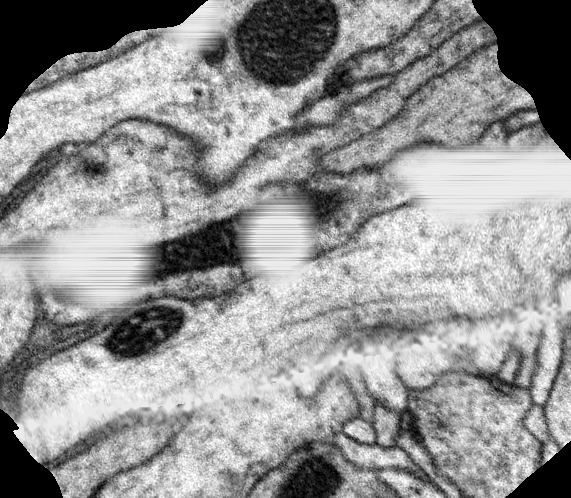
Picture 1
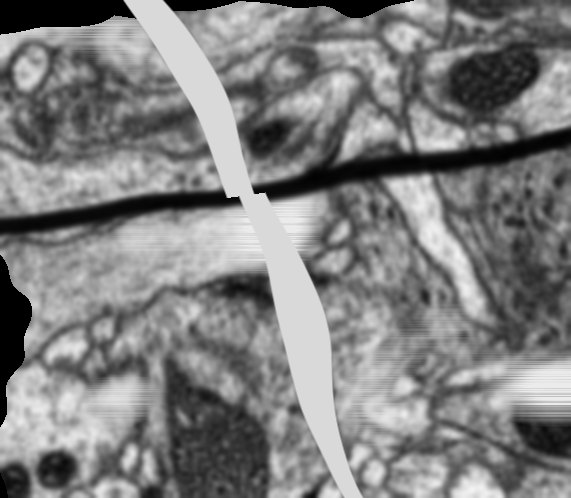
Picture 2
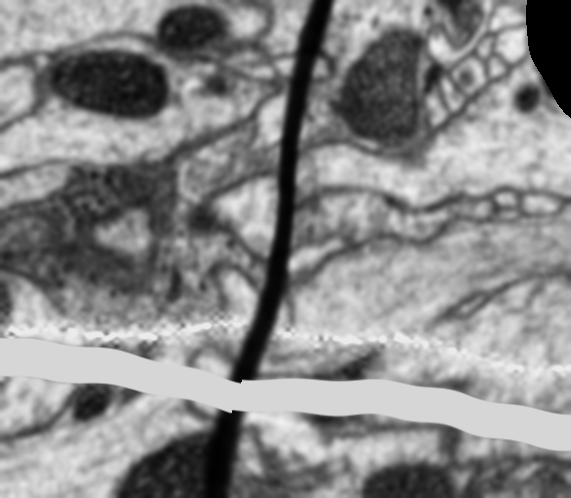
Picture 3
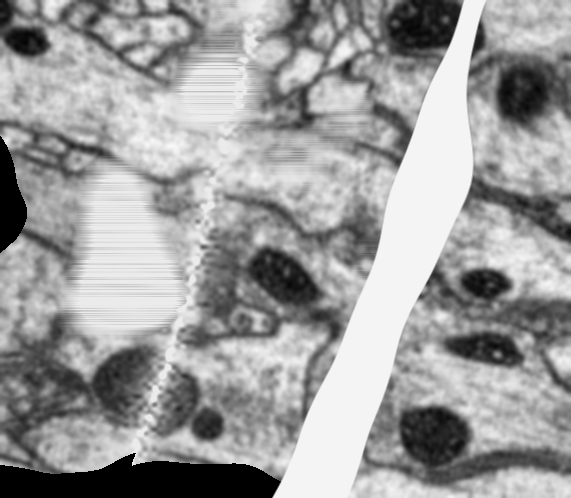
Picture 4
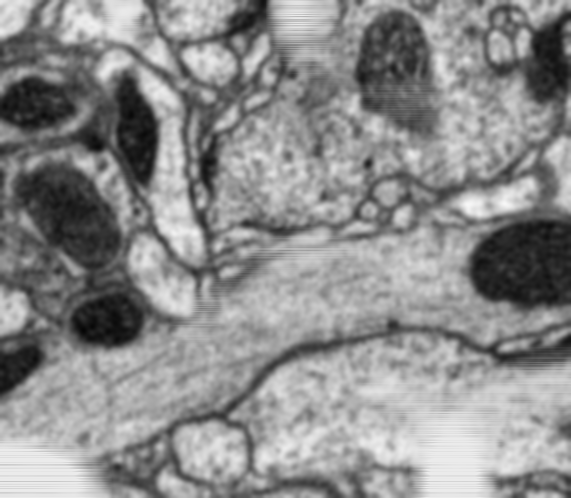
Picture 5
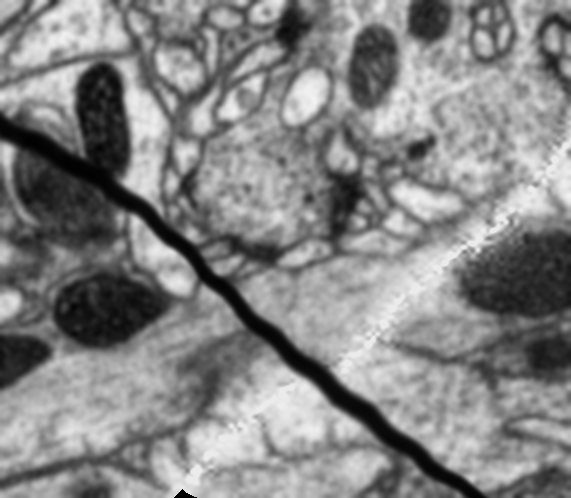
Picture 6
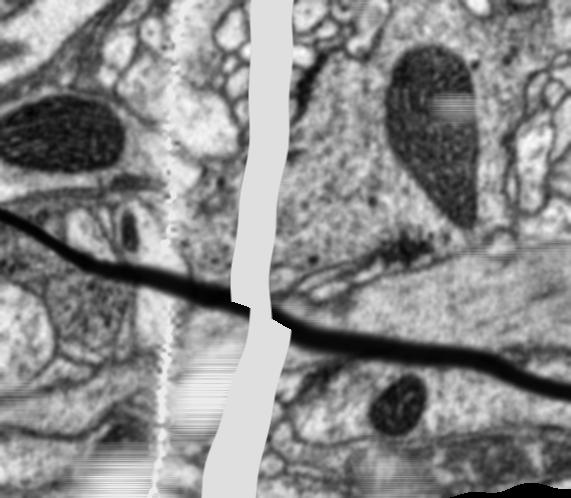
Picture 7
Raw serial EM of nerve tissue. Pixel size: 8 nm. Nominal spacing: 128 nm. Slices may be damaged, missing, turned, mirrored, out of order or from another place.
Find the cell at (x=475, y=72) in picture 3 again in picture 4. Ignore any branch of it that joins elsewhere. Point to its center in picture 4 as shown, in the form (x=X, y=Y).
(x=172, y=31)

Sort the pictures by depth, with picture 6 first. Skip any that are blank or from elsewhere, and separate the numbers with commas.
6, 5, 7, 2, 3, 4, 1

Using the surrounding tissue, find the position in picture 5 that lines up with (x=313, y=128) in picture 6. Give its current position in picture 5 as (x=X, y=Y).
(x=325, y=114)

